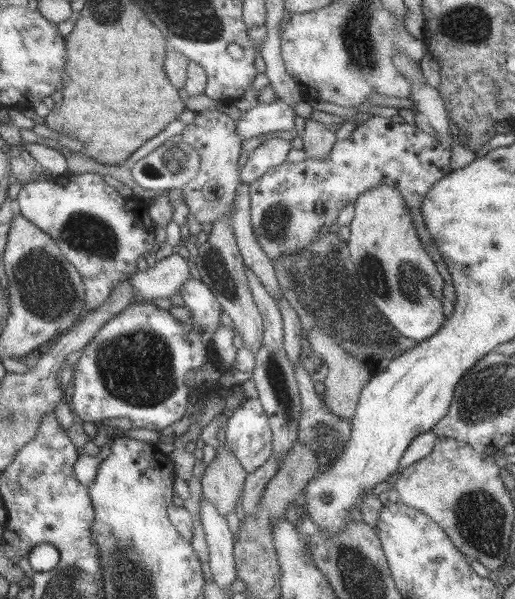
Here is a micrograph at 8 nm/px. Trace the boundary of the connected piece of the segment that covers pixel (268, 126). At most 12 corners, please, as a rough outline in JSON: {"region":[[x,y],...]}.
{"region":[[281,100],[240,111],[242,141],[291,130],[293,108]]}

